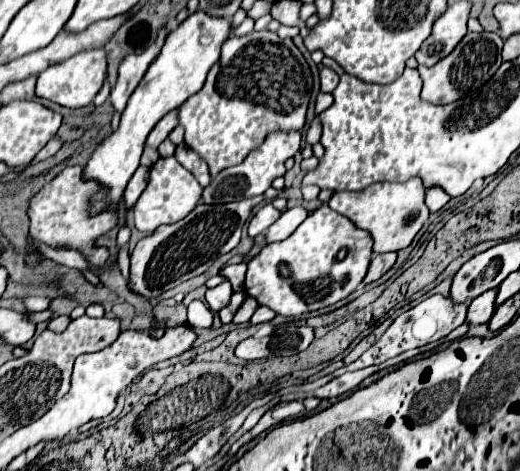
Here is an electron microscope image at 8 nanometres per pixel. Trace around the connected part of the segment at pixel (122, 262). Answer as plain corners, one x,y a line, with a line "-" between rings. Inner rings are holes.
129,242
120,249
117,259
117,265
120,268
122,275
126,279
128,279
130,274

